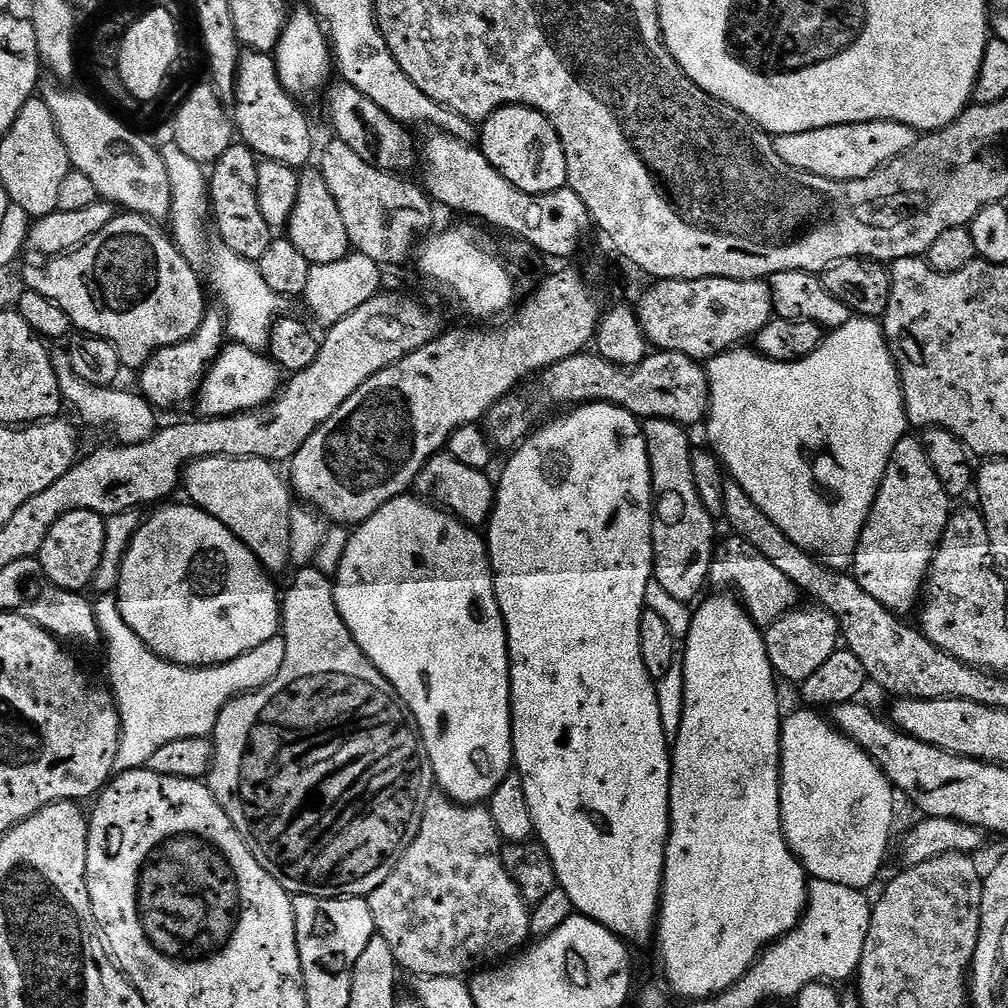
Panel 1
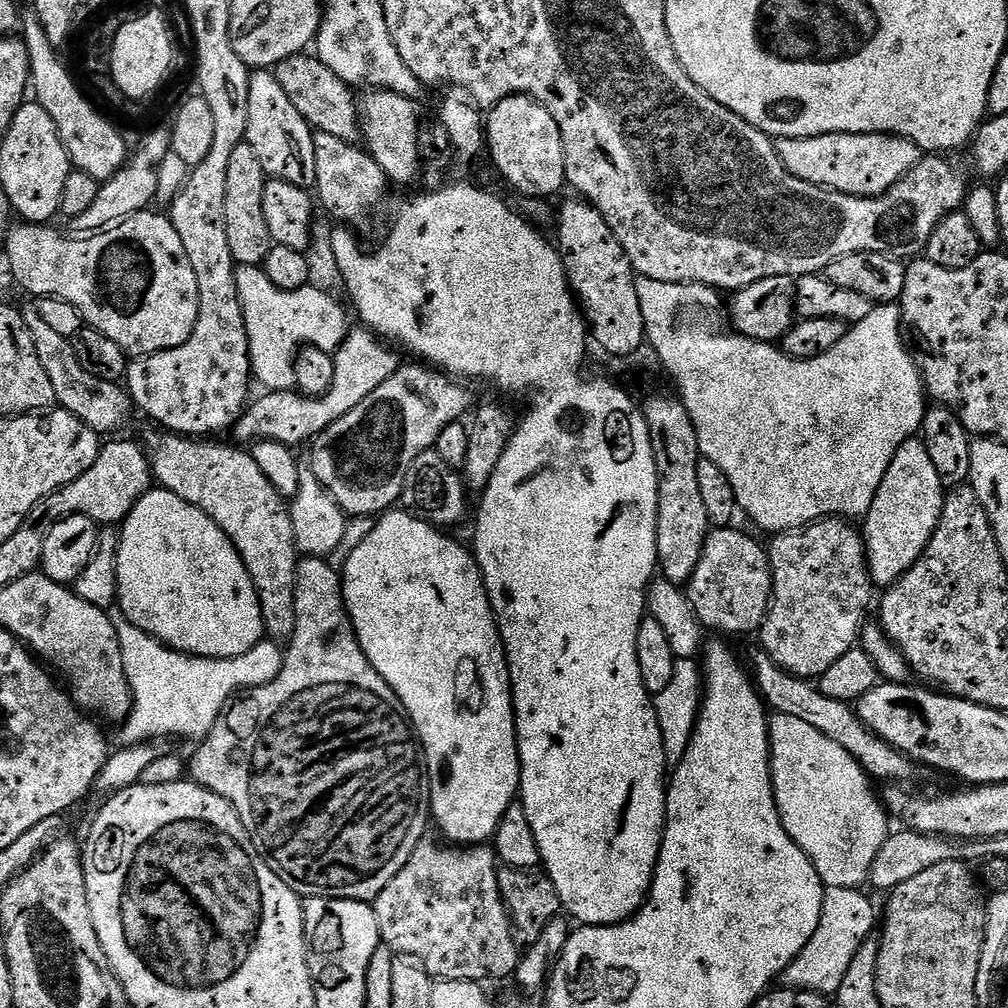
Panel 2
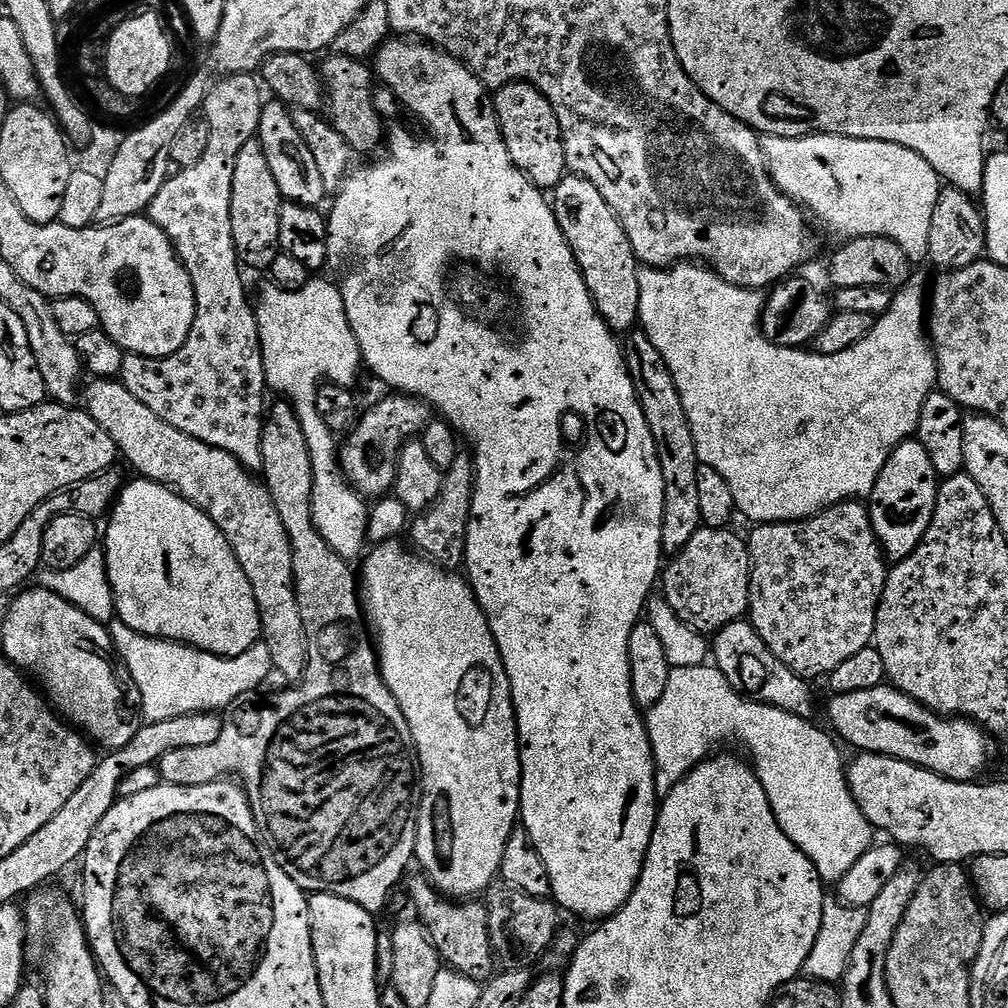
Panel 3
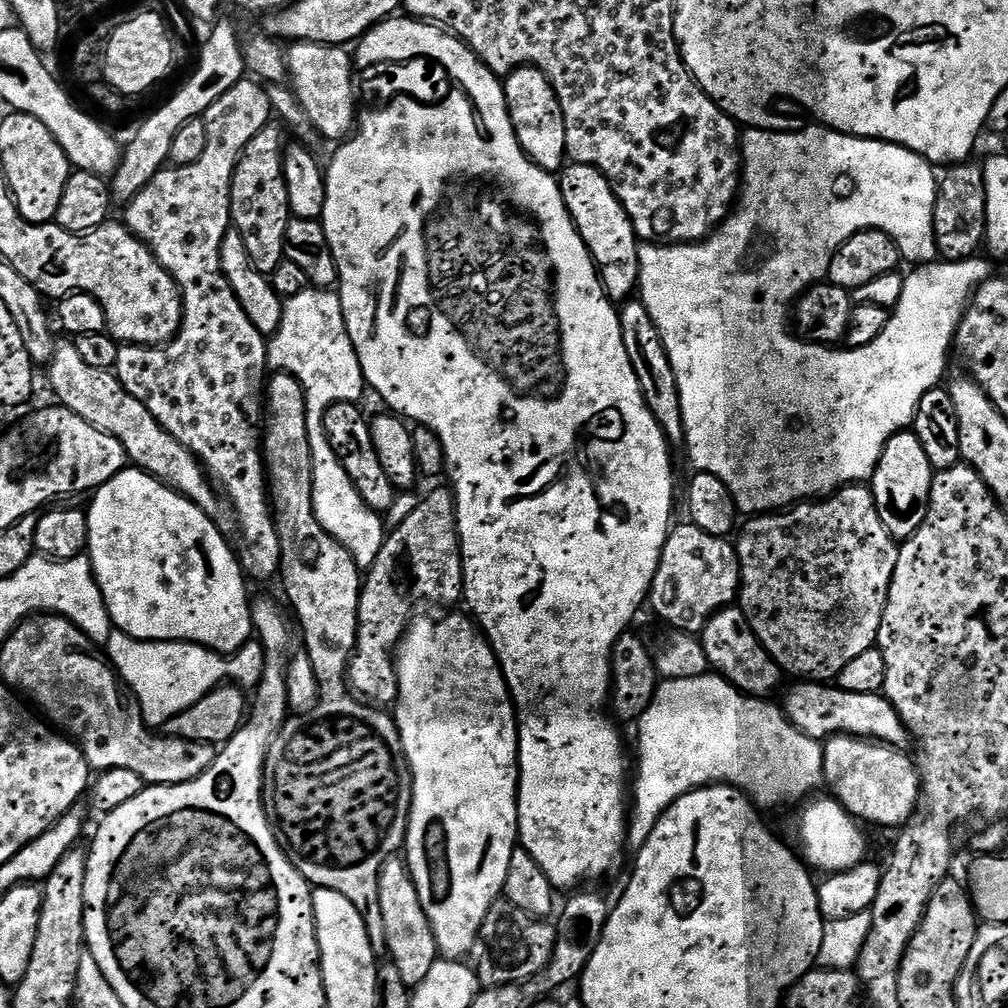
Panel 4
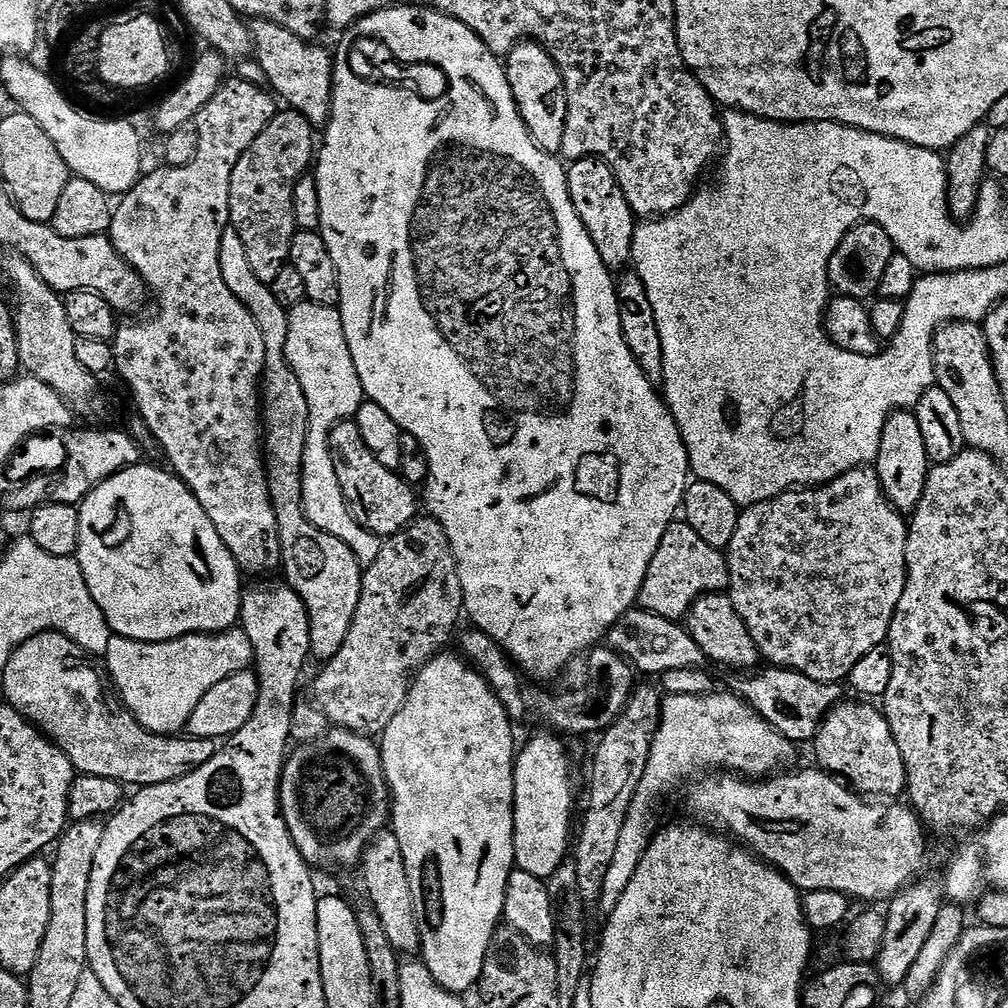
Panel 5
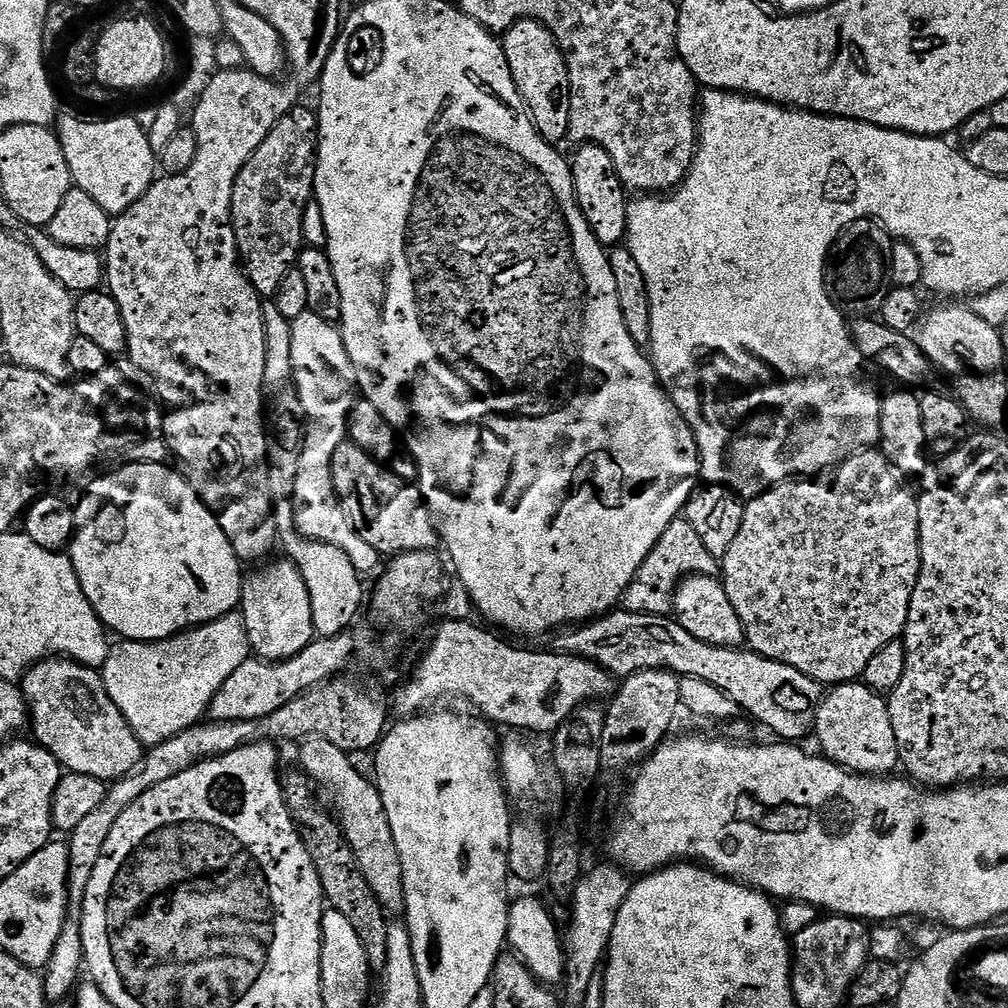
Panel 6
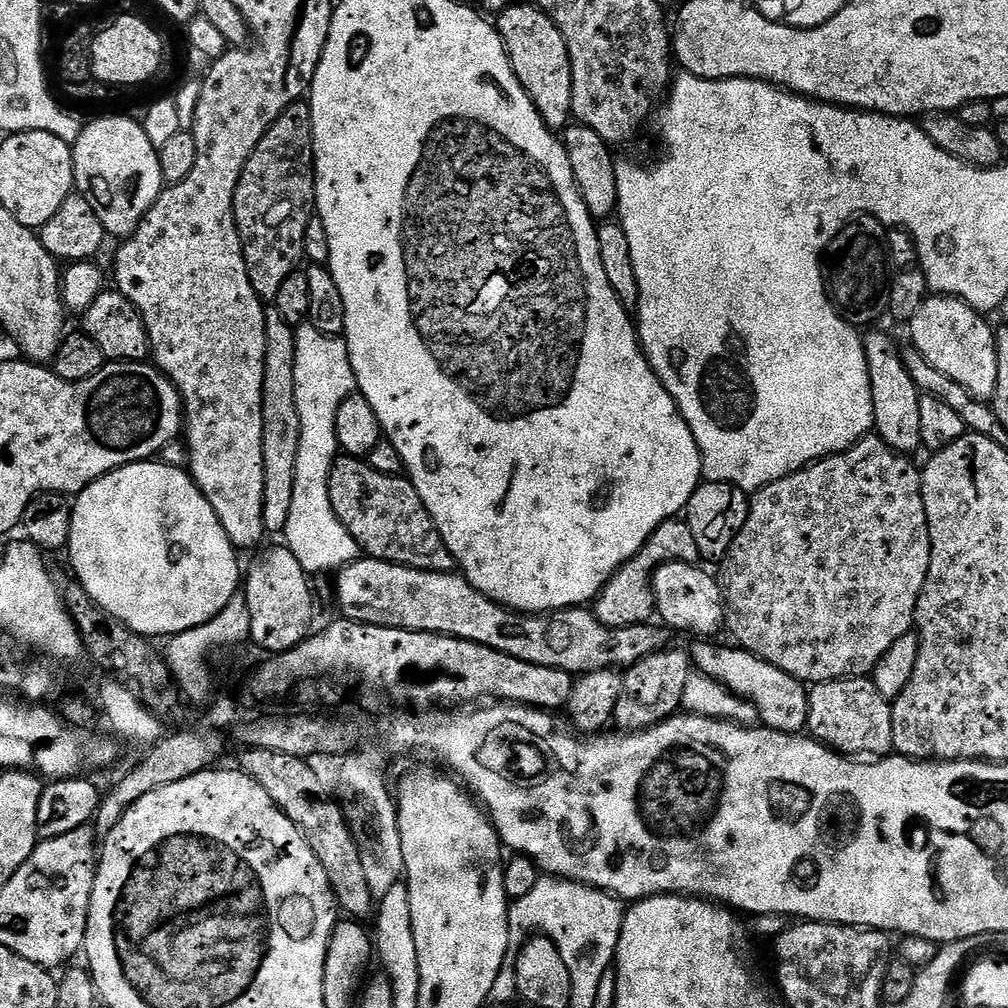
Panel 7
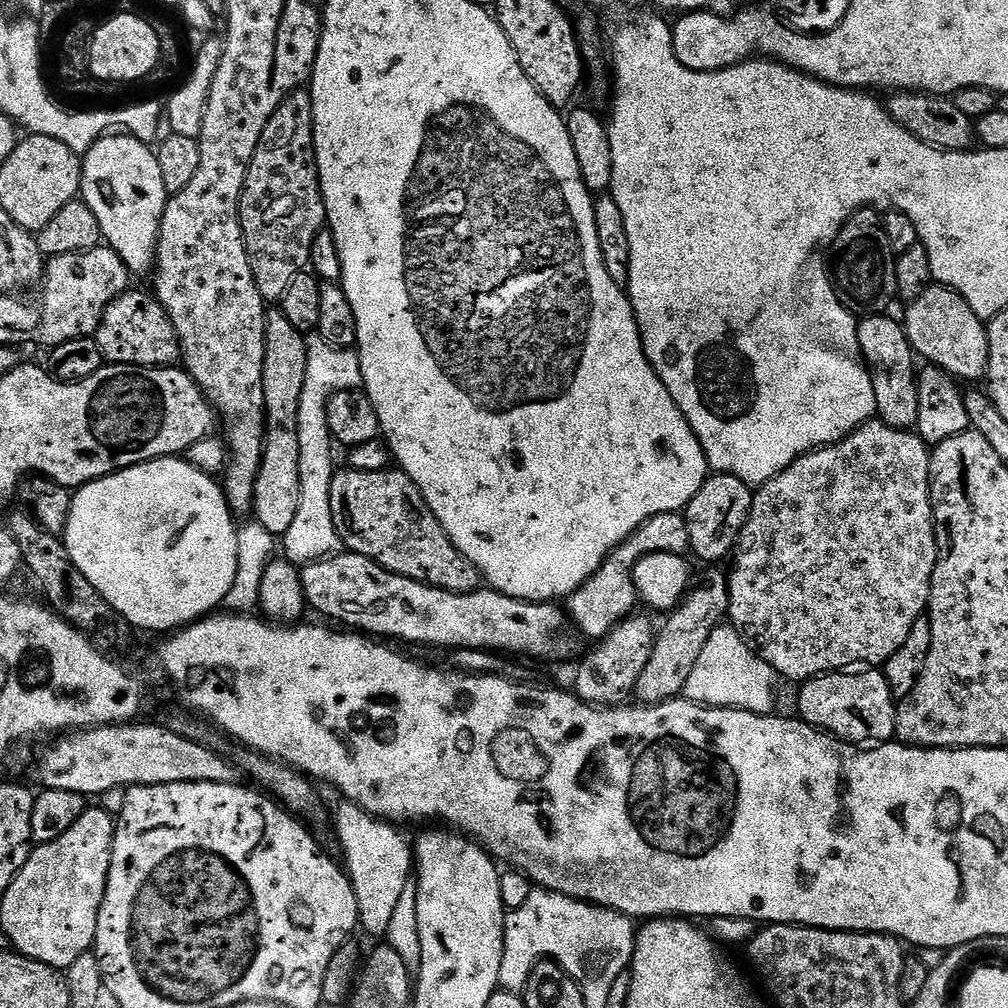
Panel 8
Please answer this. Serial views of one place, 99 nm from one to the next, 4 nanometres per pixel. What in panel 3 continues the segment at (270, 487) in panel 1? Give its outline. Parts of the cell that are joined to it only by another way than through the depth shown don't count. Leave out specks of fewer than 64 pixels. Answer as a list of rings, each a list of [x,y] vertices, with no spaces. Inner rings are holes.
[[[99,378],[91,381],[92,385],[85,387],[82,392],[82,400],[85,400],[86,411],[88,415],[94,418],[94,422],[98,422],[98,426],[102,426],[102,430],[106,430],[106,434],[110,434],[110,438],[118,449],[119,455],[128,459],[130,467],[136,471],[145,480],[152,480],[156,484],[168,488],[171,492],[176,492],[186,502],[190,502],[198,510],[202,510],[214,522],[214,526],[218,526],[218,530],[222,530],[222,534],[226,538],[226,542],[230,542],[230,550],[234,550],[234,558],[238,558],[238,566],[242,566],[242,574],[246,574],[246,578],[250,581],[250,590],[254,590],[254,602],[258,602],[258,614],[260,615],[260,635],[262,642],[266,646],[266,650],[270,650],[270,662],[273,669],[284,680],[284,682],[298,682],[304,676],[304,671],[308,665],[308,643],[306,642],[306,630],[302,626],[302,610],[298,610],[298,602],[296,601],[296,583],[294,582],[294,570],[292,566],[292,551],[290,550],[290,540],[286,526],[282,526],[282,518],[278,518],[278,510],[274,510],[274,498],[270,498],[268,489],[253,473],[247,468],[243,468],[236,458],[230,454],[226,454],[226,450],[218,450],[214,446],[206,446],[206,442],[198,442],[198,438],[190,438],[190,434],[182,434],[182,430],[178,430],[174,426],[170,426],[170,422],[162,422],[162,418],[158,418],[158,414],[154,414],[154,410],[149,410],[147,406],[142,406],[142,402],[138,402],[138,398],[134,398],[134,394],[130,394],[130,390],[126,390],[126,386],[119,379],[102,380]]]

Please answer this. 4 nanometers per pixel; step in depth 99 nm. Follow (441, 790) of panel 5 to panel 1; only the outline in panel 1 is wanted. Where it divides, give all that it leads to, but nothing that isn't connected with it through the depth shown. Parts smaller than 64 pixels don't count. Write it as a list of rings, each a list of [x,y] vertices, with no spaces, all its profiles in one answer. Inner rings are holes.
[[[405,494],[386,502],[370,518],[366,518],[349,535],[346,554],[342,554],[342,562],[334,577],[334,602],[338,606],[338,614],[342,614],[342,622],[350,630],[354,642],[370,658],[377,670],[386,677],[390,686],[400,696],[409,712],[416,719],[416,727],[420,729],[420,738],[424,741],[424,749],[428,755],[428,763],[432,765],[432,774],[445,797],[457,806],[480,806],[488,801],[498,790],[502,778],[513,771],[512,754],[512,683],[510,682],[511,666],[508,664],[508,631],[504,625],[504,616],[500,612],[500,603],[492,581],[492,561],[488,558],[488,546],[485,537],[477,529],[469,528],[456,519],[451,512],[441,510],[412,494]]]

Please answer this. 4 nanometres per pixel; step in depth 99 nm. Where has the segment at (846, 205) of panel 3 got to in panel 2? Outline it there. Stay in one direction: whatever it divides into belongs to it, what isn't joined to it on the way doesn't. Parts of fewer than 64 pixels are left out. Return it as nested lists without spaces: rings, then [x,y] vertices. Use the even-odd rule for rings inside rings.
[[[826,134],[805,140],[777,139],[775,146],[780,161],[791,176],[851,196],[881,196],[922,158],[922,149],[914,142],[900,136],[878,134]]]

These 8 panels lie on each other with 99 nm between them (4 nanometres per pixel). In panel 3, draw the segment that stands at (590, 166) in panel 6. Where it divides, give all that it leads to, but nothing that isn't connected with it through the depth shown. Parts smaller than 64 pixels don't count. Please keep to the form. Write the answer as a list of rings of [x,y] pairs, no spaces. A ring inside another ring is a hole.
[[[564,175],[558,186],[551,189],[550,203],[598,314],[611,332],[627,334],[633,331],[640,319],[640,268],[630,238],[626,238],[626,230],[622,230],[622,222],[618,222],[598,186],[581,176]]]

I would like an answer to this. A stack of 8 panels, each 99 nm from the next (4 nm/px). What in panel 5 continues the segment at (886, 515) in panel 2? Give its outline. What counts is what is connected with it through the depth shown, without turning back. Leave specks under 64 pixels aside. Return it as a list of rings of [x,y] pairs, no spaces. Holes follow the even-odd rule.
[[[915,411],[893,412],[882,430],[880,449],[874,467],[876,473],[880,475],[884,496],[896,507],[896,511],[901,514],[915,512],[918,502],[922,502],[922,494],[926,490],[930,471],[930,461],[926,454],[926,446],[922,442],[922,430],[918,427]]]

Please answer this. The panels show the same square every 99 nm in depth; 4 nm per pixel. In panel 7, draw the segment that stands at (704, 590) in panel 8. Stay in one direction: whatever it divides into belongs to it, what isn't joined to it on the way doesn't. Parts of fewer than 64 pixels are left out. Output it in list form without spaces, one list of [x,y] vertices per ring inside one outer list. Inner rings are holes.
[[[669,646],[662,652],[655,652],[642,658],[623,673],[622,694],[618,697],[618,706],[614,706],[612,715],[615,727],[621,733],[644,732],[677,715],[682,708],[682,690],[694,665],[689,653],[675,646]]]

